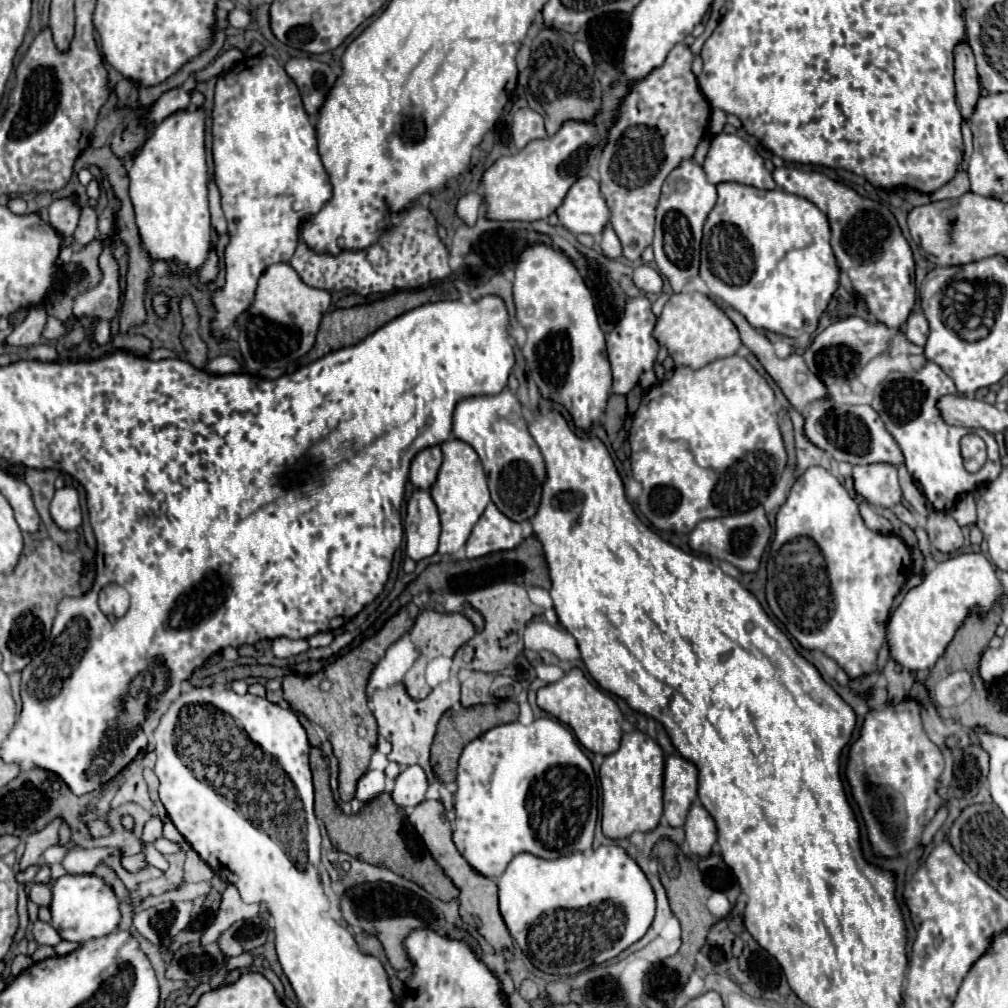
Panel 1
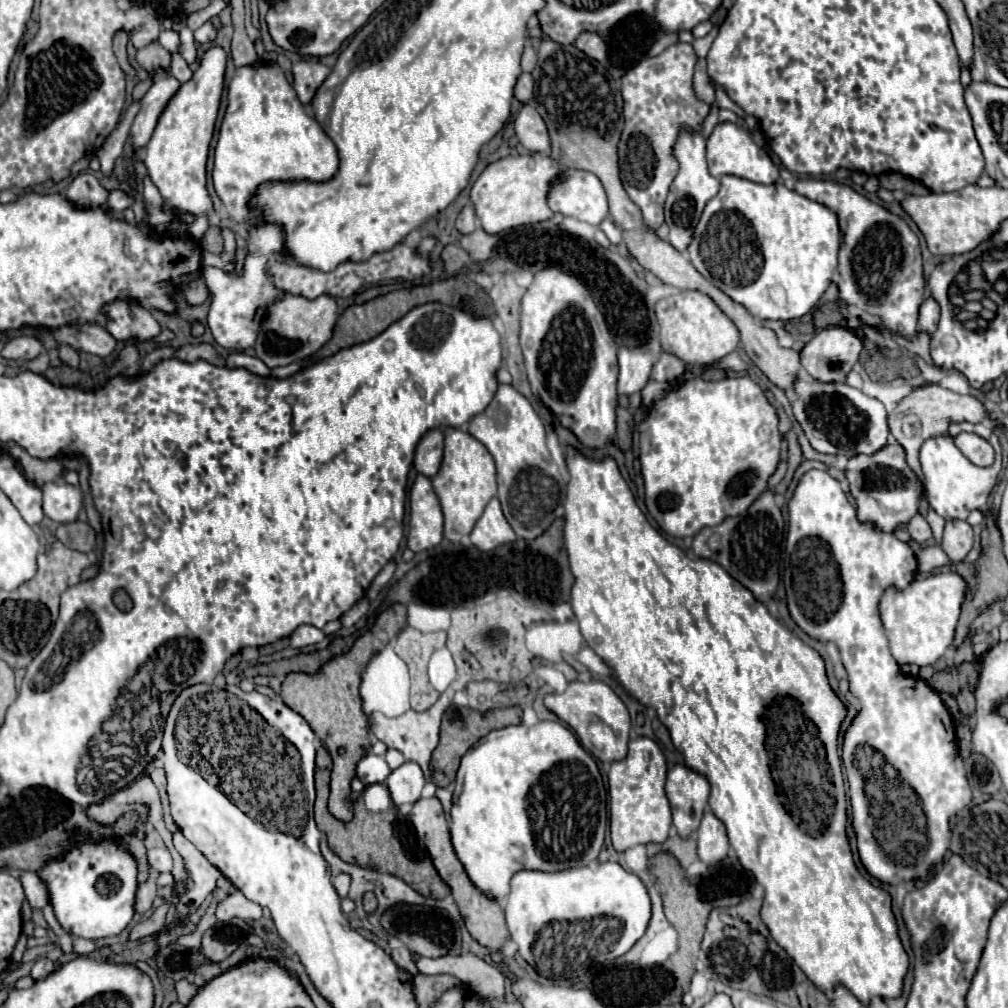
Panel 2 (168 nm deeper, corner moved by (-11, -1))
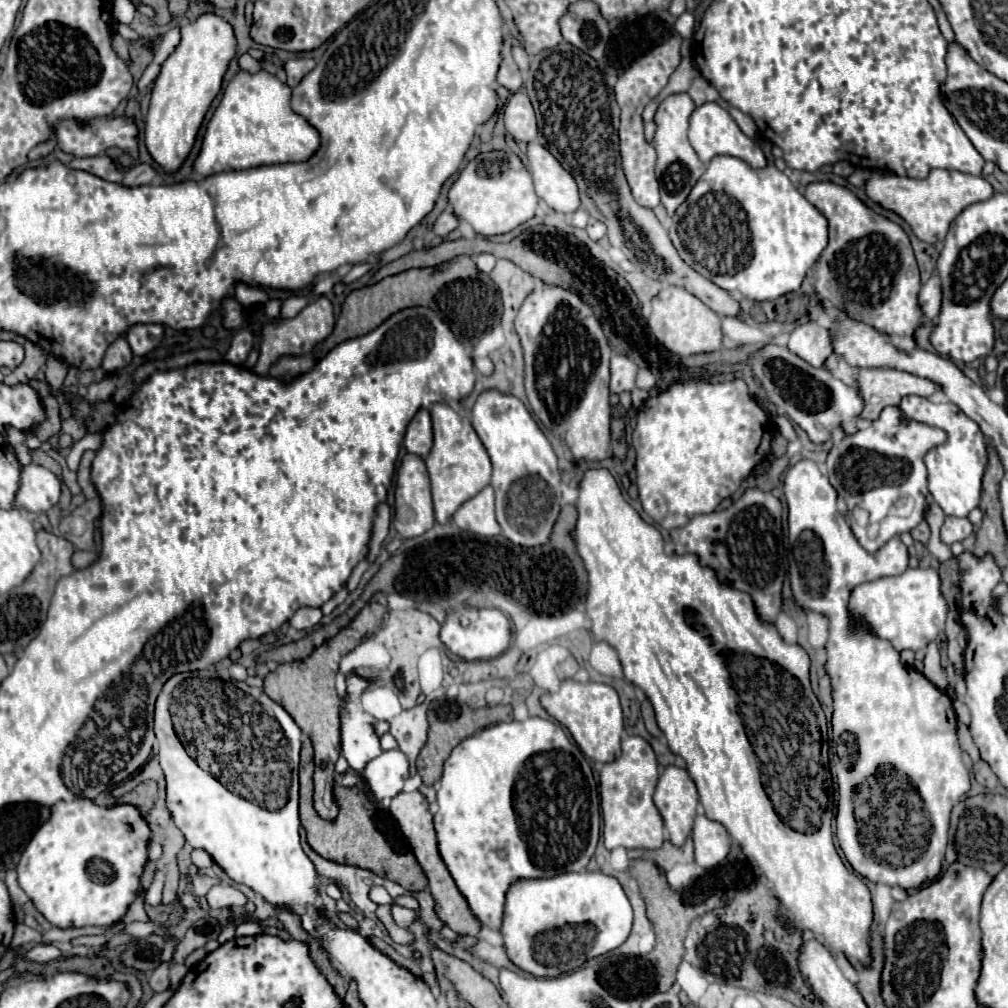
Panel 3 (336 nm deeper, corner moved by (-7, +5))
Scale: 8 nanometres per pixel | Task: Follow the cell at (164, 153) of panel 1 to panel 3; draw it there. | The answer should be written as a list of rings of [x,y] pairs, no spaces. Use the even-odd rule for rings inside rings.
[[[203,14],[199,20],[181,26],[181,44],[161,66],[145,120],[145,146],[167,174],[175,174],[191,154],[203,118],[221,90],[223,74],[235,52],[233,28],[215,14]]]

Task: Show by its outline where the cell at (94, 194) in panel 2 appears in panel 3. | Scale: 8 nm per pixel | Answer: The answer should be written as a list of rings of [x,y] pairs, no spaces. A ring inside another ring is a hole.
[[[93,156],[93,158],[73,158],[73,162],[69,164],[73,170],[85,170],[101,180],[107,180],[107,182],[115,182],[119,184],[123,174],[115,168],[113,160],[107,158],[107,156]]]

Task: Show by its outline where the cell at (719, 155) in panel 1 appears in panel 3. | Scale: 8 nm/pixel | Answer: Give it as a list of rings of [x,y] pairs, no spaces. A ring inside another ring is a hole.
[[[707,102],[699,108],[695,108],[695,112],[691,114],[689,120],[689,142],[695,148],[697,156],[701,162],[711,162],[715,156],[735,156],[743,162],[747,162],[751,168],[765,168],[767,166],[767,158],[763,154],[763,150],[759,148],[759,144],[751,138],[747,138],[741,128],[737,126],[737,122],[729,116],[727,110],[723,110],[721,106],[717,106],[715,102]]]

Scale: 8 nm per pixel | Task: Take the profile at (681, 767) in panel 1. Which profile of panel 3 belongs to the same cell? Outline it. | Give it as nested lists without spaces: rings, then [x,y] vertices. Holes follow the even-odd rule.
[[[667,766],[659,778],[653,800],[663,816],[665,828],[669,830],[669,840],[675,846],[681,846],[691,834],[699,804],[697,786],[687,770],[679,766]]]

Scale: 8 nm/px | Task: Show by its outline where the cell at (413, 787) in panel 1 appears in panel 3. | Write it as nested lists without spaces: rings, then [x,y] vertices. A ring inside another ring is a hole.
[[[401,750],[381,752],[367,764],[363,778],[377,800],[391,800],[403,790],[409,778],[409,760]]]

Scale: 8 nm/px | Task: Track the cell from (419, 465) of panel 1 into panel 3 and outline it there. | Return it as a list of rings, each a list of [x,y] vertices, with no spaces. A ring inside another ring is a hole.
[[[421,408],[413,416],[411,424],[407,426],[403,444],[407,452],[417,454],[419,458],[427,458],[427,452],[431,452],[431,444],[433,444],[433,424],[431,424],[429,410]]]

